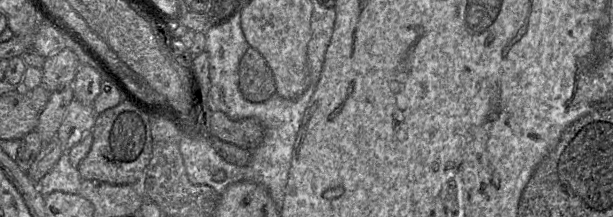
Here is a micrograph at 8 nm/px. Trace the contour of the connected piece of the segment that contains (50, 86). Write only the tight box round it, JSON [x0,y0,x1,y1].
[41,49,80,93]

